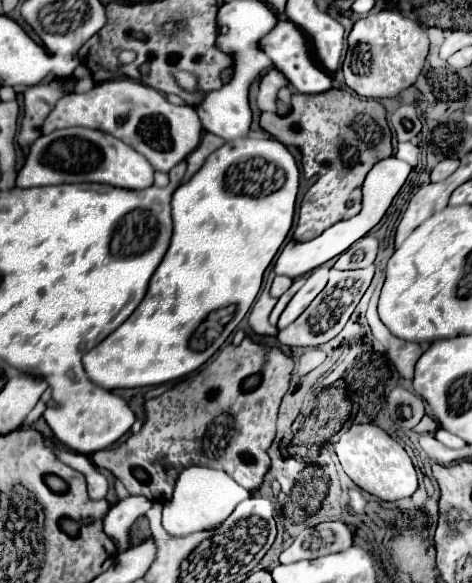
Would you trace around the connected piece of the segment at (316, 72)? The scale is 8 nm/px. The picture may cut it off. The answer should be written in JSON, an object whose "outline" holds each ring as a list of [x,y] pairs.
{"outline":[[[278,16],[276,28],[272,28],[258,42],[258,46],[268,54],[274,68],[280,70],[286,76],[286,80],[296,88],[296,92],[300,92],[300,94],[320,94],[320,92],[326,92],[326,90],[332,88],[332,76],[328,72],[320,70],[316,64],[312,64],[312,60],[308,56],[308,46],[306,46],[304,32],[296,24],[286,20],[284,16]]]}

